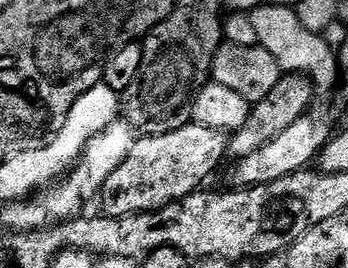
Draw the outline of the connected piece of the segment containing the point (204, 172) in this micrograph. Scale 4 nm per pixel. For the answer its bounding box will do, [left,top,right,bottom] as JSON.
[98,125,230,217]

